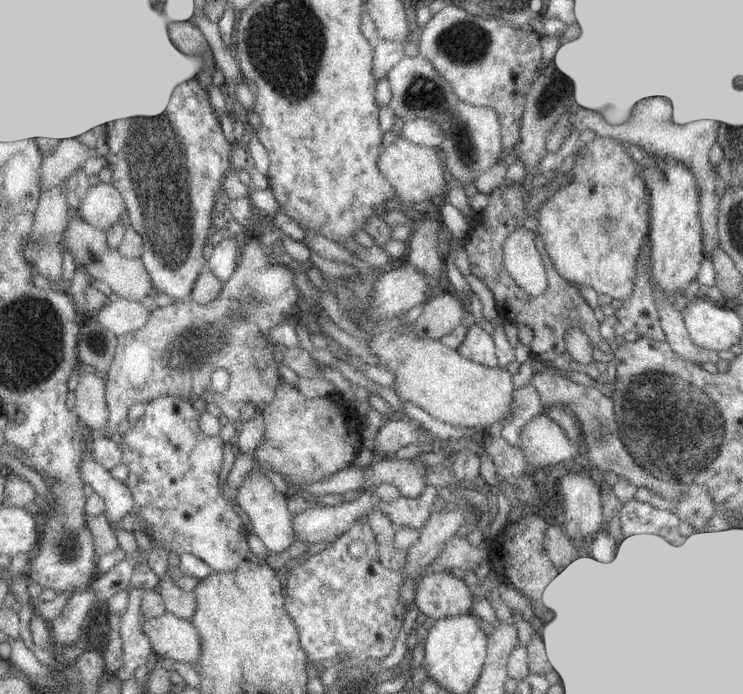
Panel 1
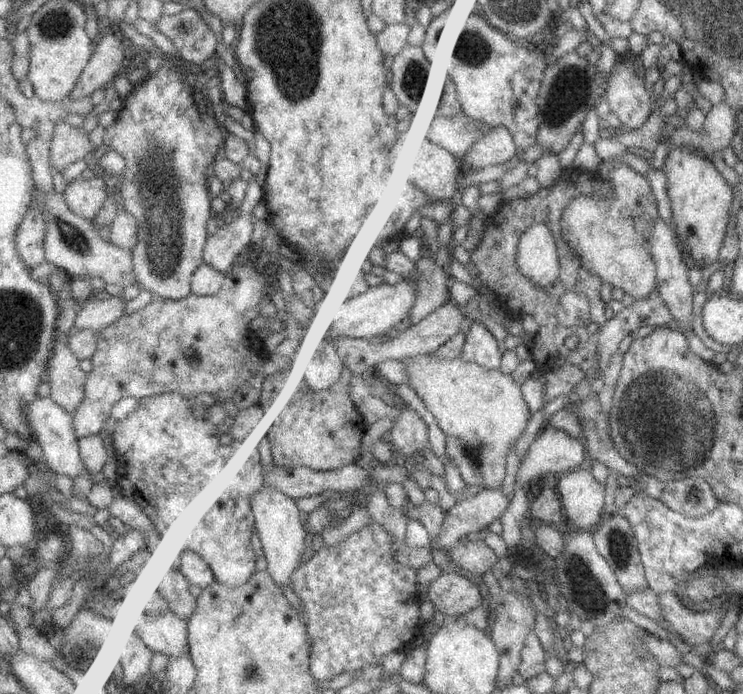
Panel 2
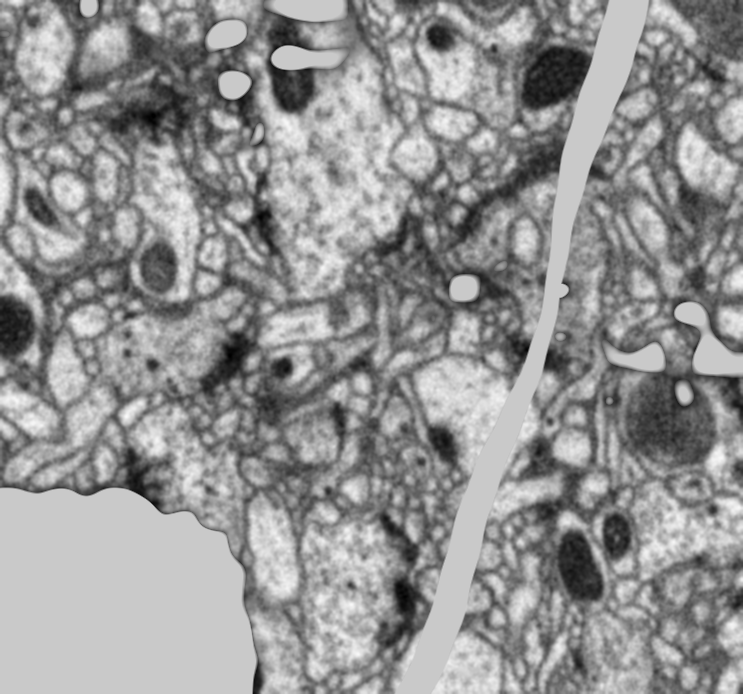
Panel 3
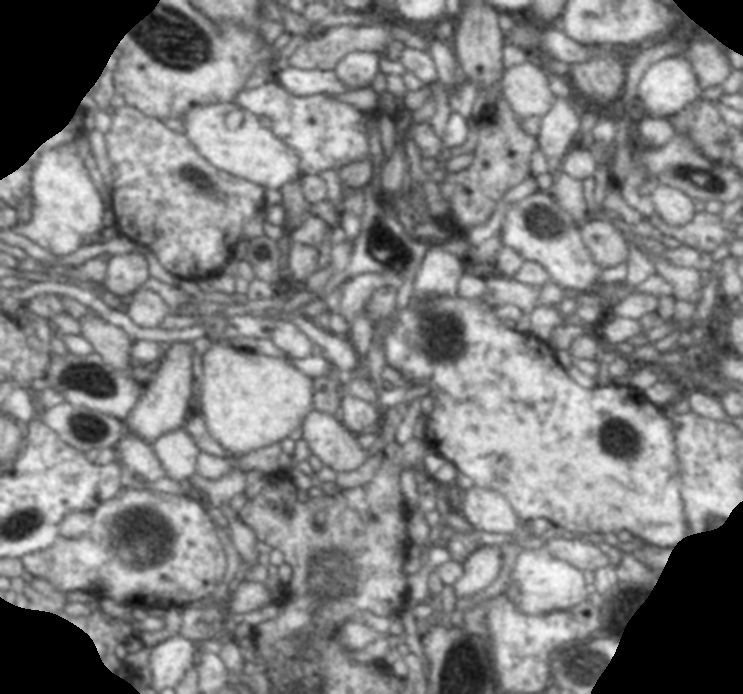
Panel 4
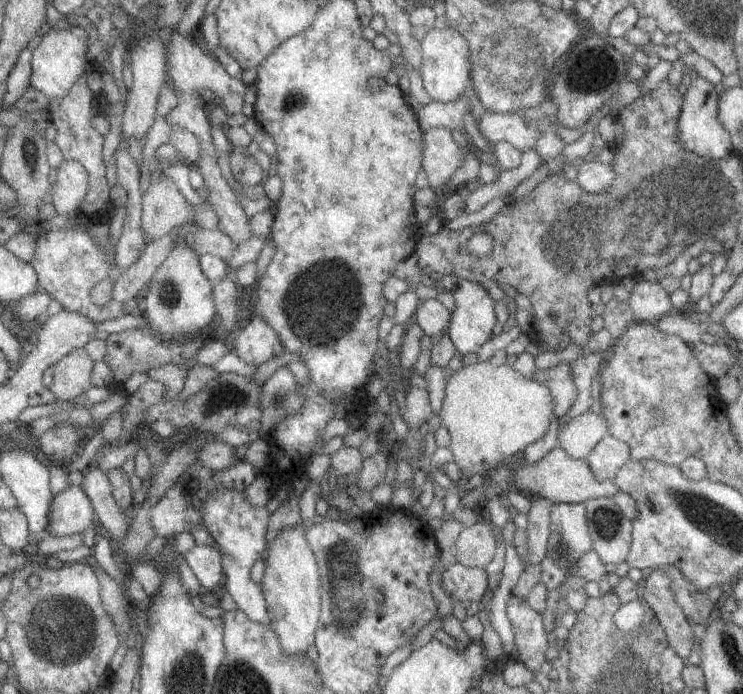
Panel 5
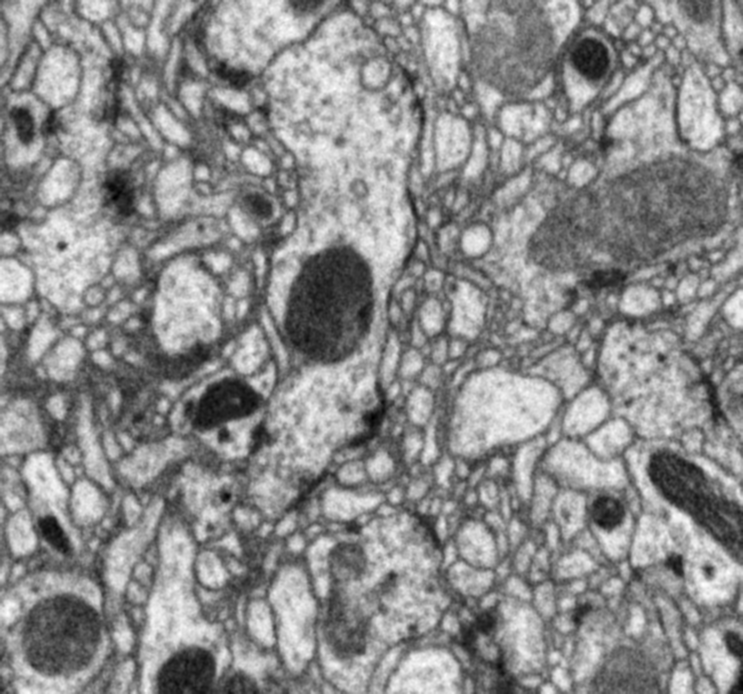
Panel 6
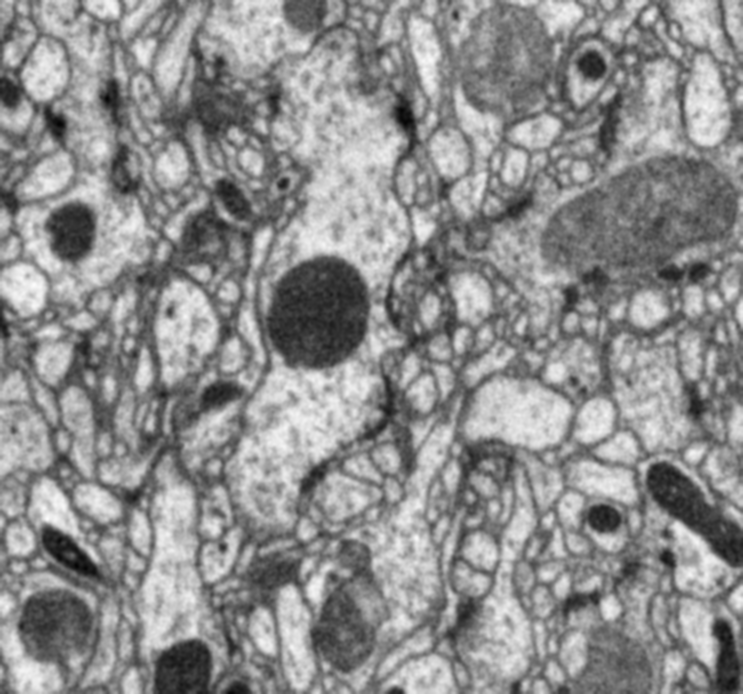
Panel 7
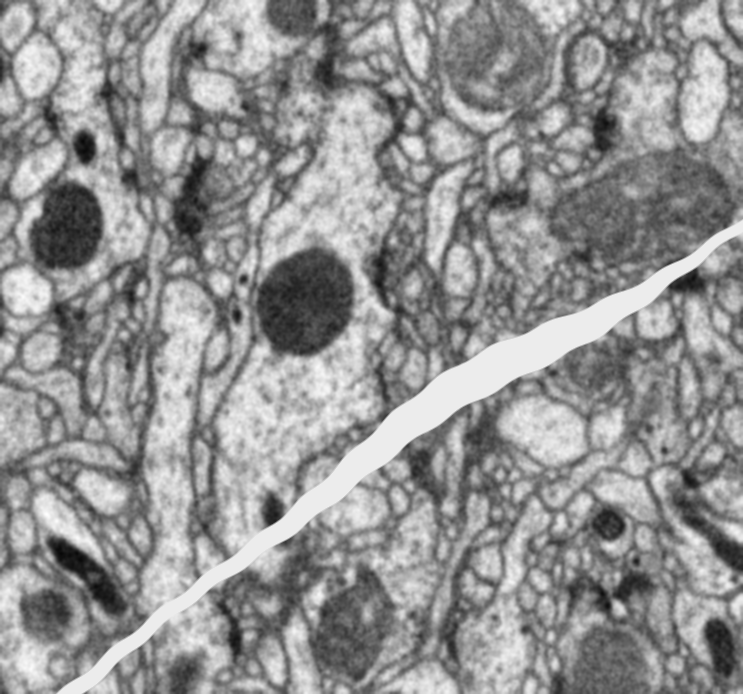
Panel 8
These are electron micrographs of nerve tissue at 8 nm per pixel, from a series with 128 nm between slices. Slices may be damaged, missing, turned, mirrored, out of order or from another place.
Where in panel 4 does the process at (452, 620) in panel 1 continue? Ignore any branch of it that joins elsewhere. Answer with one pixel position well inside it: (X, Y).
(67, 208)

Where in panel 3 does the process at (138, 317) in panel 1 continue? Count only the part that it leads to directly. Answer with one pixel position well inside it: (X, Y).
(90, 321)

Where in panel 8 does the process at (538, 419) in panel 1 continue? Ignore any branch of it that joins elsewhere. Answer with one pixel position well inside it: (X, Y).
(606, 429)

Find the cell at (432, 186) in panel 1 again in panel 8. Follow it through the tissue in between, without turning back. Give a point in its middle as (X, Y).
(449, 144)

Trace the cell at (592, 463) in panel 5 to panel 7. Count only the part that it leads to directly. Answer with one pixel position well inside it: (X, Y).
(622, 448)

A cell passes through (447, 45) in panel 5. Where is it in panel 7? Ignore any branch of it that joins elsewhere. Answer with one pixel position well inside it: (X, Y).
(425, 50)

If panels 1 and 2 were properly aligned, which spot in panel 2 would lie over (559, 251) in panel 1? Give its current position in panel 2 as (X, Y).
(572, 251)

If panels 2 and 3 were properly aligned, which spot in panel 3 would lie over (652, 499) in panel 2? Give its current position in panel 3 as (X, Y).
(651, 497)

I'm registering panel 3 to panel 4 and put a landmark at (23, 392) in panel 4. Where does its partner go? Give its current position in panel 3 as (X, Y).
(622, 601)

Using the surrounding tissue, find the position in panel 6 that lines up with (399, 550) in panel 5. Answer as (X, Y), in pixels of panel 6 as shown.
(399, 551)

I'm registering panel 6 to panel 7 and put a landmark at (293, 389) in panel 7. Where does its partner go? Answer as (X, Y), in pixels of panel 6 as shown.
(298, 397)

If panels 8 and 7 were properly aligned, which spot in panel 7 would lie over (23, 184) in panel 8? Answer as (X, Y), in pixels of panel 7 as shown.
(25, 187)

